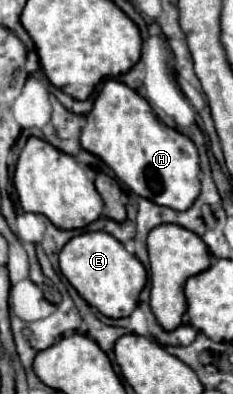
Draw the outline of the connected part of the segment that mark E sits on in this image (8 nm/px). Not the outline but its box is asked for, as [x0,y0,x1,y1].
[60,232,146,318]

